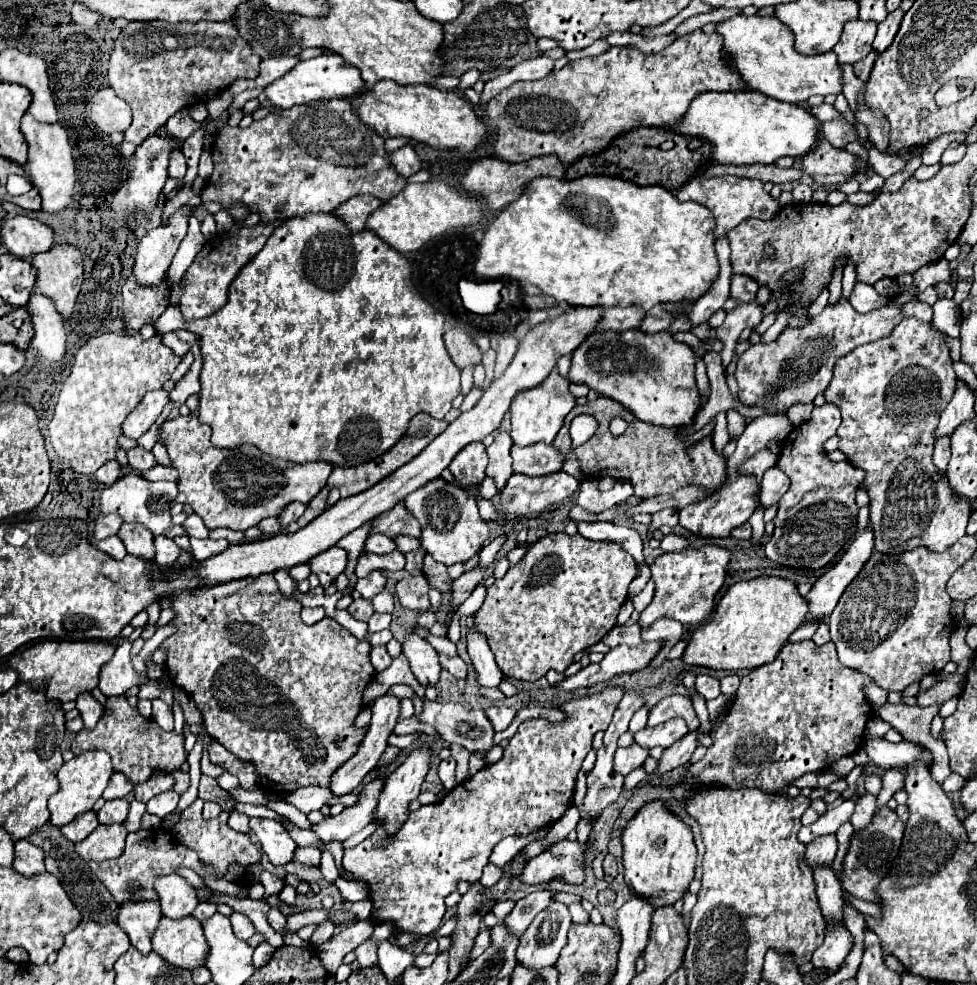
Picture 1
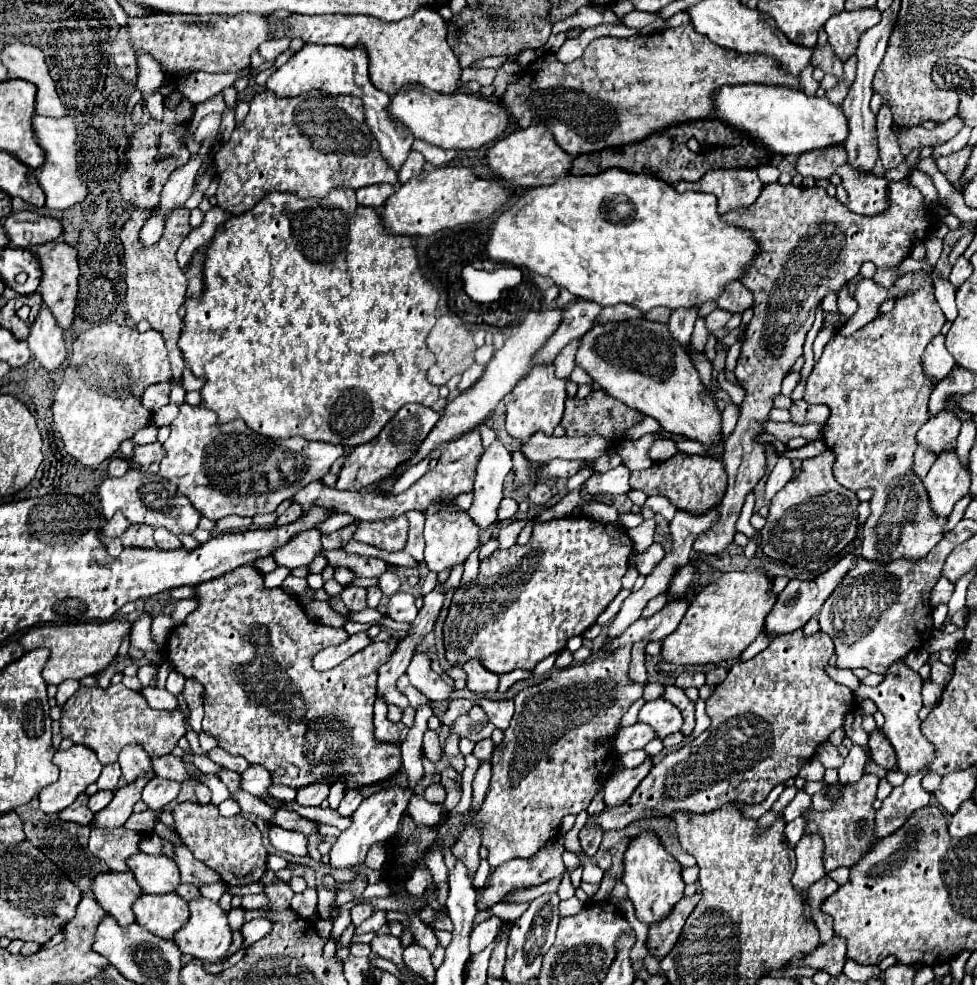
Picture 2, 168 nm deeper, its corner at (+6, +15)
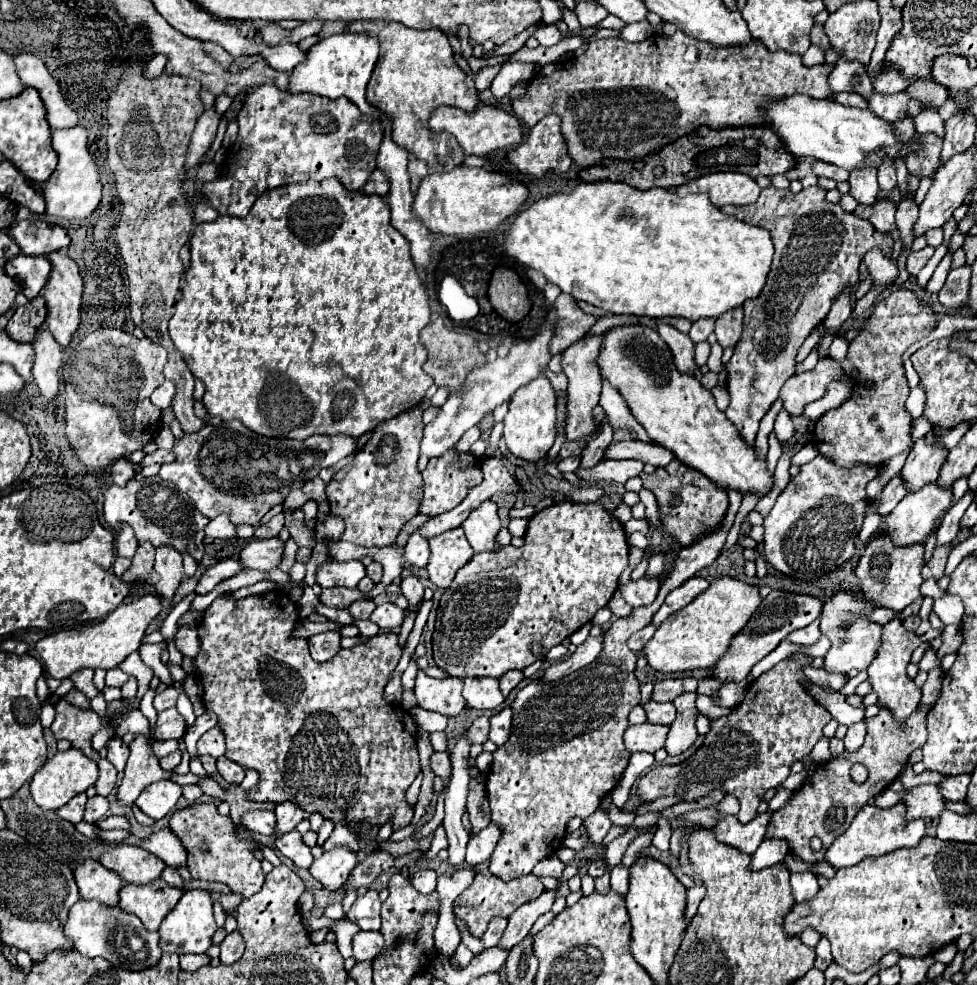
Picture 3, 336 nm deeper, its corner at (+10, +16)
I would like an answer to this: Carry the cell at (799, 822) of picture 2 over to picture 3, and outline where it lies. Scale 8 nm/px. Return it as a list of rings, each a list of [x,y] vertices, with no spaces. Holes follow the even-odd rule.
[[[764,840],[758,850],[752,854],[752,862],[750,862],[750,868],[748,870],[764,870],[768,866],[774,866],[774,864],[780,864],[784,860],[788,852],[788,844],[786,840]]]

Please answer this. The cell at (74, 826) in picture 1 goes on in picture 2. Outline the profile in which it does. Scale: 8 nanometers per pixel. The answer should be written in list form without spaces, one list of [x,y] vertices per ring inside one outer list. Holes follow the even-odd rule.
[[[86,793],[78,795],[78,799],[72,805],[68,805],[64,811],[60,811],[58,817],[64,821],[74,821],[78,825],[88,825],[94,817],[94,813],[88,809],[88,795]]]

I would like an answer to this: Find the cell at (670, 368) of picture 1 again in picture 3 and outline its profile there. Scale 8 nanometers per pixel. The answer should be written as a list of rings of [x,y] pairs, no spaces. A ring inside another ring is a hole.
[[[616,326],[608,330],[602,336],[602,350],[598,356],[598,364],[602,376],[622,394],[634,418],[646,428],[648,438],[672,450],[682,464],[702,472],[722,490],[738,490],[744,496],[756,494],[758,498],[766,496],[772,490],[774,476],[768,472],[766,460],[756,456],[754,446],[744,442],[740,432],[736,432],[736,426],[732,426],[730,420],[724,416],[724,412],[716,408],[710,390],[706,390],[694,376],[684,376],[676,370],[672,354],[656,330],[646,326]]]

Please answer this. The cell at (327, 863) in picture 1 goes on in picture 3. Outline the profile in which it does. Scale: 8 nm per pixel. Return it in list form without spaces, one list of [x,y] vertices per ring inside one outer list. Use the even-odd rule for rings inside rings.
[[[270,810],[246,812],[246,814],[242,814],[240,822],[242,822],[244,828],[248,828],[252,832],[258,832],[258,834],[264,834],[264,836],[274,834],[274,826],[276,826],[274,812],[270,812]]]

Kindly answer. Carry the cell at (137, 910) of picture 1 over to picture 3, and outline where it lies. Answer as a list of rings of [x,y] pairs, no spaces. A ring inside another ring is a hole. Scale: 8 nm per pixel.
[[[84,860],[74,870],[74,880],[84,900],[100,900],[102,904],[118,904],[118,890],[122,880],[116,872],[110,872],[96,860]]]

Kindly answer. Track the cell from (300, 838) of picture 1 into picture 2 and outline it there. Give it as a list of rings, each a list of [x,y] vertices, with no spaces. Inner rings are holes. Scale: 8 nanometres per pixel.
[[[242,791],[242,793],[238,793],[238,795],[230,795],[230,797],[238,801],[238,805],[240,805],[242,813],[262,817],[264,821],[270,821],[270,819],[276,815],[276,807],[268,805],[266,801],[262,801],[262,799],[258,799],[258,797],[254,797],[254,795],[246,793],[246,791]]]

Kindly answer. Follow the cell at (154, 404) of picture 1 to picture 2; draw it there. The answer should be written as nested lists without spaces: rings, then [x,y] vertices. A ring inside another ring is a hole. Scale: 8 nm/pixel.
[[[170,383],[150,385],[150,389],[146,389],[142,393],[142,405],[144,405],[144,409],[156,413],[162,405],[168,403],[168,395],[170,395]]]

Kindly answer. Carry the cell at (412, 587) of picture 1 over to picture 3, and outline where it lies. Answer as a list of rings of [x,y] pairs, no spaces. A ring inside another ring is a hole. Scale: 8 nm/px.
[[[408,576],[402,580],[402,594],[408,598],[410,606],[408,610],[416,610],[418,602],[422,600],[422,584],[414,578],[414,576]]]

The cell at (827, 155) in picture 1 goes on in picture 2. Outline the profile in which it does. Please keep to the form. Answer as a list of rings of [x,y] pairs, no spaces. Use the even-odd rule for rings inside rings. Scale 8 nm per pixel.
[[[840,165],[836,173],[842,177],[842,185],[848,191],[846,207],[854,213],[876,215],[886,209],[886,185],[884,177],[876,177],[874,173],[860,173],[860,169],[852,169],[850,165]]]

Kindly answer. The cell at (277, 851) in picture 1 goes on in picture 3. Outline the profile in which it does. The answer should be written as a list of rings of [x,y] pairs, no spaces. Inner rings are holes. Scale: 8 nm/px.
[[[294,830],[294,832],[288,832],[284,836],[280,836],[276,840],[276,848],[286,856],[290,858],[298,868],[308,868],[312,864],[312,854],[310,854],[310,848],[302,842],[302,836]]]

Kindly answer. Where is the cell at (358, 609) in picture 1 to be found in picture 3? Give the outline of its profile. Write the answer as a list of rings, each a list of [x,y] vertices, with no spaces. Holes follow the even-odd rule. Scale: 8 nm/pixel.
[[[356,600],[356,602],[350,604],[348,612],[350,612],[356,620],[366,620],[366,618],[370,618],[370,614],[372,614],[374,608],[376,608],[376,604],[374,604],[372,600]]]

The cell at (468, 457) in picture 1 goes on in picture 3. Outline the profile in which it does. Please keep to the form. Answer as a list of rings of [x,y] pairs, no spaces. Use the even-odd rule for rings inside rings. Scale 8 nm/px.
[[[456,450],[446,452],[446,456],[432,458],[428,462],[426,470],[422,472],[422,478],[424,478],[424,498],[422,498],[422,504],[420,504],[420,512],[426,514],[426,516],[438,516],[442,512],[452,510],[454,506],[458,506],[466,498],[468,490],[482,482],[482,470],[476,468],[476,466],[478,464],[476,464],[476,460],[470,454],[462,454],[460,456]],[[464,466],[472,466],[472,468],[464,468]]]

